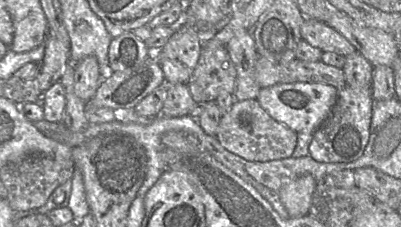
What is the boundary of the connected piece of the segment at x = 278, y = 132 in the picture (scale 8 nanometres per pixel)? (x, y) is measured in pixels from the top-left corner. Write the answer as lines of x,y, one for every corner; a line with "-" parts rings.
248,99
236,101
231,109
222,115
217,129
217,139
225,149
247,161
267,162
292,157
297,145
298,133
274,120
261,107
258,99

